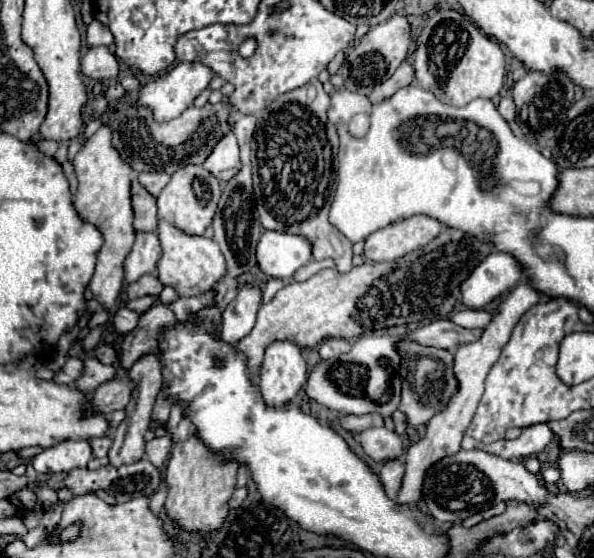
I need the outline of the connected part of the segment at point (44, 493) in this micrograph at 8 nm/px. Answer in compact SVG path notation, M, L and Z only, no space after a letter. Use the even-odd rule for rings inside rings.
M41 488L37 493L37 503L42 505L44 509L47 509L54 505L58 501L56 491L48 488Z

